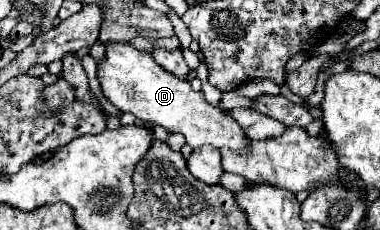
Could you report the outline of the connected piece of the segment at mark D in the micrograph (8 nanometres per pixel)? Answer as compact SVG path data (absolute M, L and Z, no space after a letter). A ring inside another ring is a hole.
M105 43L105 59L97 61L97 79L103 95L121 111L133 113L139 121L151 121L165 127L171 133L181 133L191 147L213 145L217 149L247 147L247 139L241 133L237 121L227 113L209 105L203 93L195 93L187 81L177 79L161 65L155 63L151 53L135 49L131 43Z

